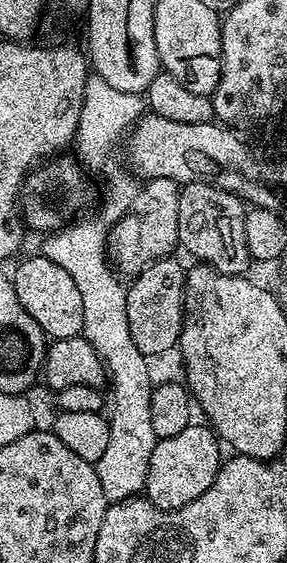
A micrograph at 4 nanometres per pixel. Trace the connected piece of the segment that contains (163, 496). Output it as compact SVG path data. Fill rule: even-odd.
M204 422L190 423L186 426L186 430L181 430L174 437L157 439L145 478L143 491L146 493L146 499L155 508L169 512L178 510L194 502L194 498L206 494L222 463L220 448L222 449L221 441Z

